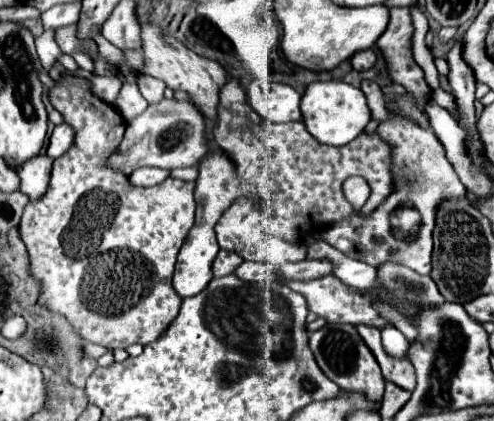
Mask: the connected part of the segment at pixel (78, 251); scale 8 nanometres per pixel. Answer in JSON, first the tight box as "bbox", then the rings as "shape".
{"bbox":[18,75,196,349],"shape":[[[62,75],[58,81],[54,81],[54,87],[48,89],[48,99],[53,107],[58,110],[64,118],[64,123],[68,123],[74,129],[74,143],[70,147],[70,151],[66,151],[62,157],[58,157],[52,163],[52,177],[50,177],[50,189],[48,193],[36,201],[36,203],[28,203],[22,215],[22,223],[18,227],[20,239],[24,241],[26,249],[28,249],[28,257],[30,257],[30,275],[34,279],[38,279],[40,283],[40,297],[38,297],[38,305],[46,307],[52,313],[58,313],[62,317],[68,319],[68,323],[72,323],[72,329],[76,331],[76,335],[80,335],[82,341],[88,343],[98,343],[104,345],[106,349],[126,349],[132,343],[140,343],[140,345],[148,345],[156,339],[160,339],[166,331],[166,327],[170,327],[172,319],[178,315],[180,305],[182,305],[182,297],[176,295],[174,287],[172,287],[172,275],[174,275],[174,265],[176,265],[176,255],[190,231],[190,227],[194,225],[194,211],[196,211],[196,203],[194,203],[194,181],[180,181],[180,179],[166,179],[160,185],[154,185],[150,189],[140,189],[130,185],[130,181],[122,175],[122,173],[114,173],[112,169],[102,169],[102,161],[116,151],[118,143],[122,141],[124,129],[126,129],[126,121],[120,115],[118,109],[114,109],[112,105],[104,103],[102,99],[98,99],[92,91],[90,91],[90,83],[82,77],[72,75]]]}

